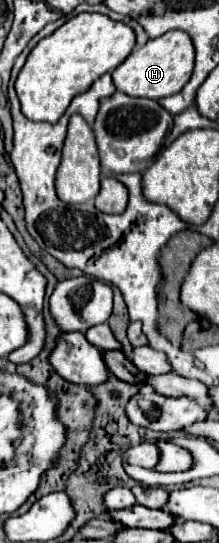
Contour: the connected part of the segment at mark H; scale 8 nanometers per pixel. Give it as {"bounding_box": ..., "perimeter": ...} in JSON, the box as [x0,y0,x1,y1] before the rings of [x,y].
{"bounding_box":[112,31,194,99],"perimeter":[[[168,31],[156,39],[148,39],[140,49],[132,51],[122,65],[112,71],[112,81],[118,91],[130,97],[162,99],[178,93],[190,79],[194,69],[194,45],[184,31]]]}

